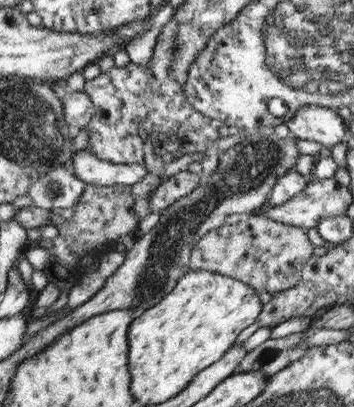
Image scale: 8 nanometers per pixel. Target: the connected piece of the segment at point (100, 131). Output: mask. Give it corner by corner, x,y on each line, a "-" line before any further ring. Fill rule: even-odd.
170,17
157,34
152,56
146,66
134,64
132,61
122,67
111,67
100,73
94,80
85,82
83,92
88,93
93,104
93,115
86,124
89,136
88,149
96,158
112,164
141,164
145,175
131,185
132,196
140,199
159,183
158,178
164,166
183,154
201,153
209,142
228,136
227,125
221,120
214,120
196,112
184,98
178,84
170,78
169,68
175,59
175,42
177,42
176,21

